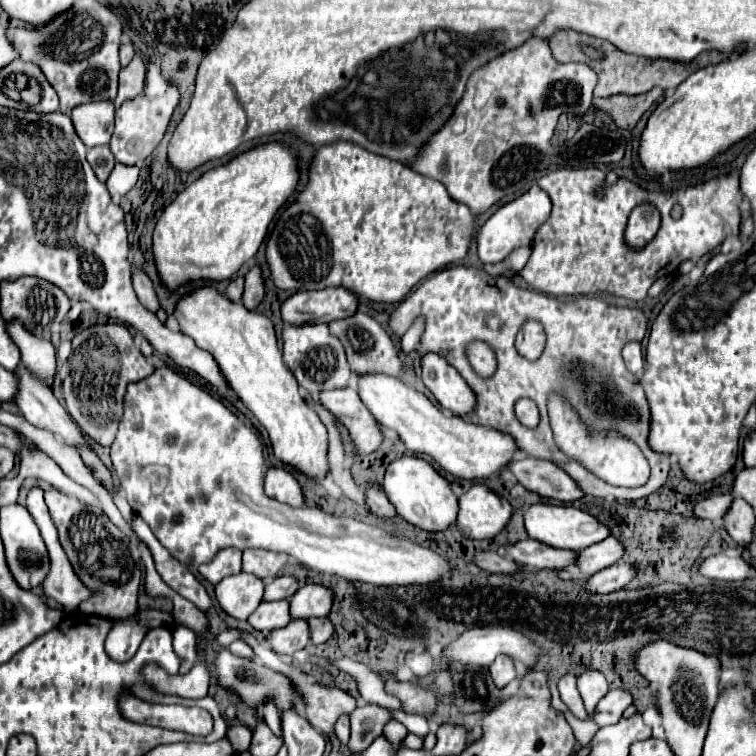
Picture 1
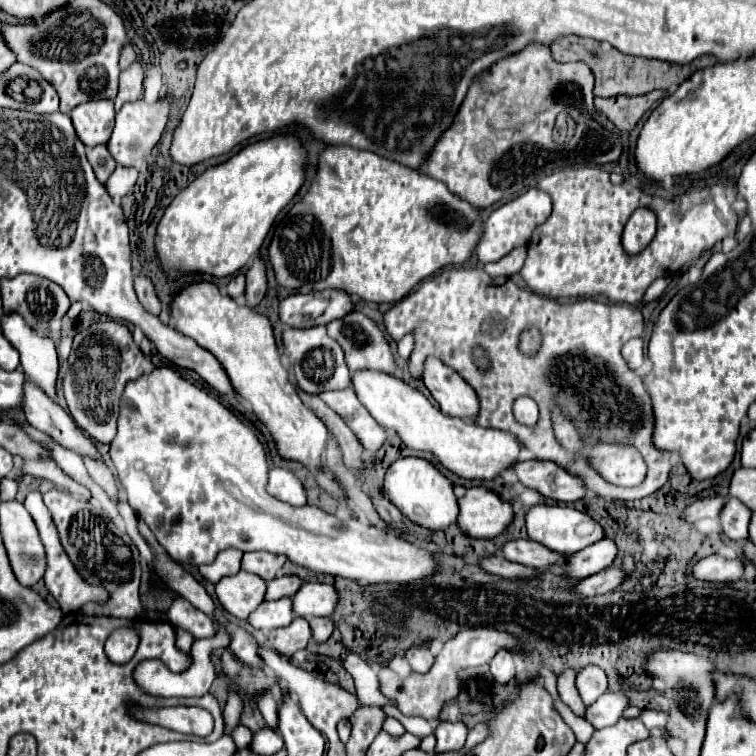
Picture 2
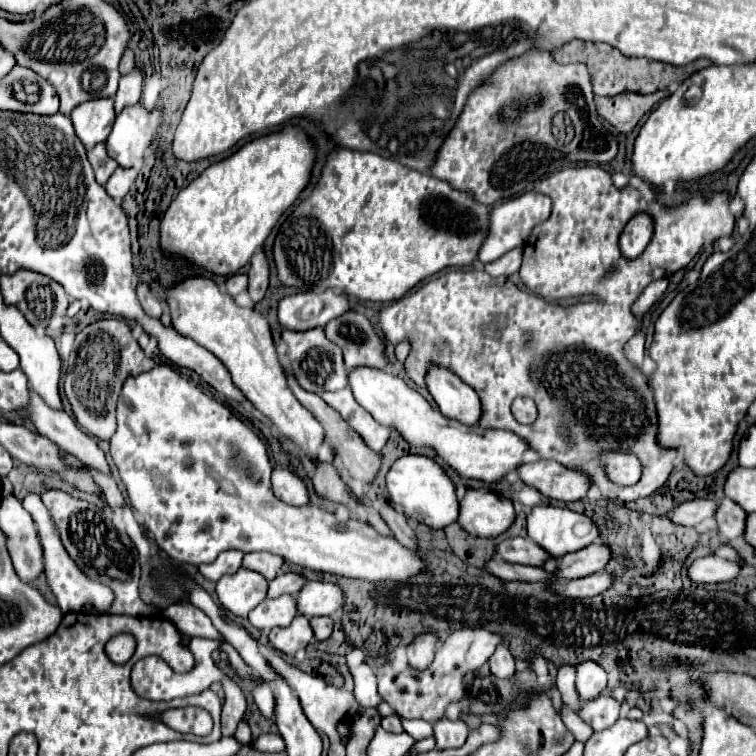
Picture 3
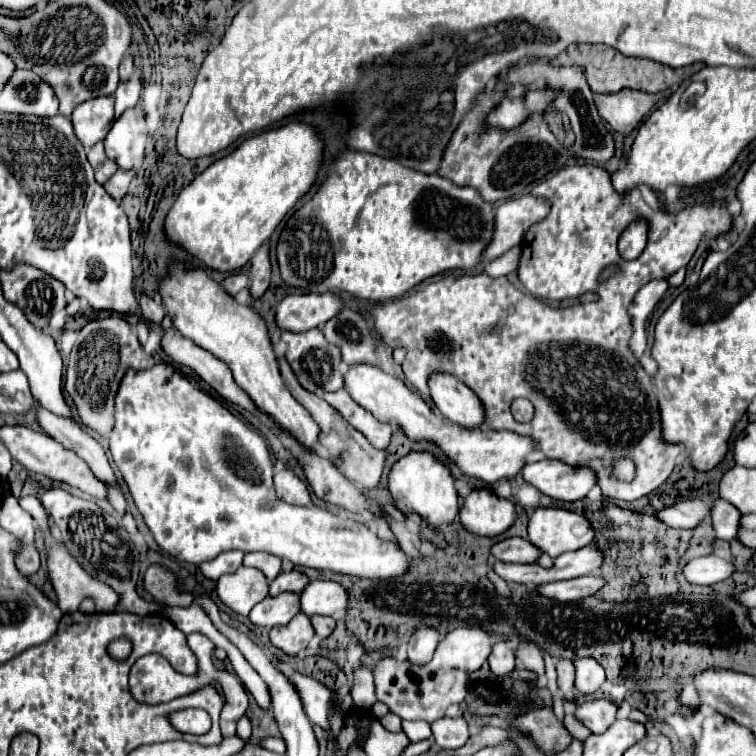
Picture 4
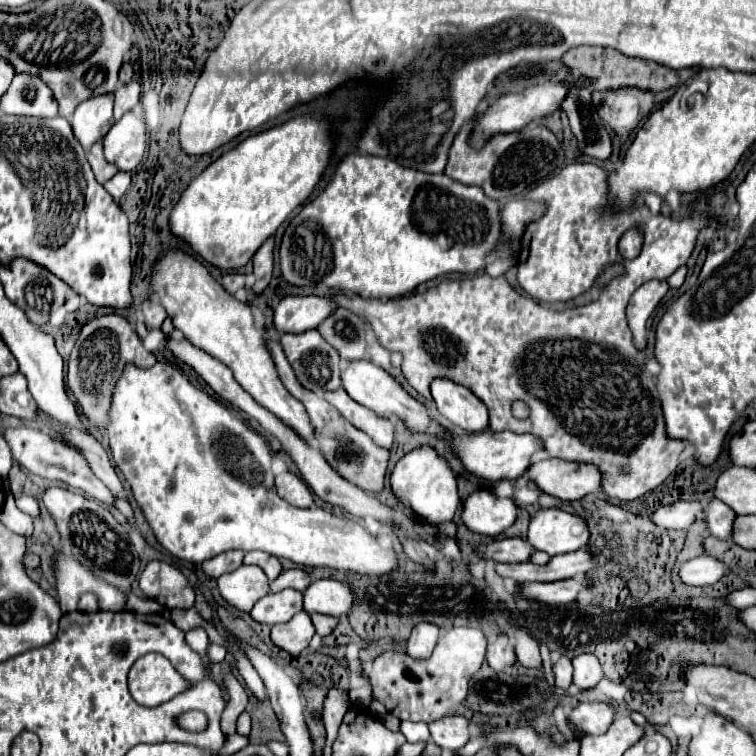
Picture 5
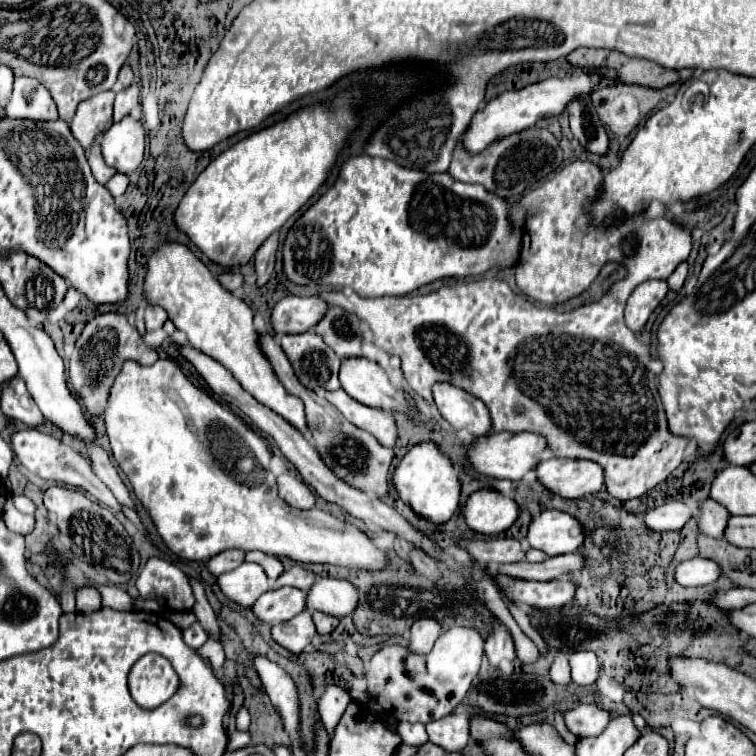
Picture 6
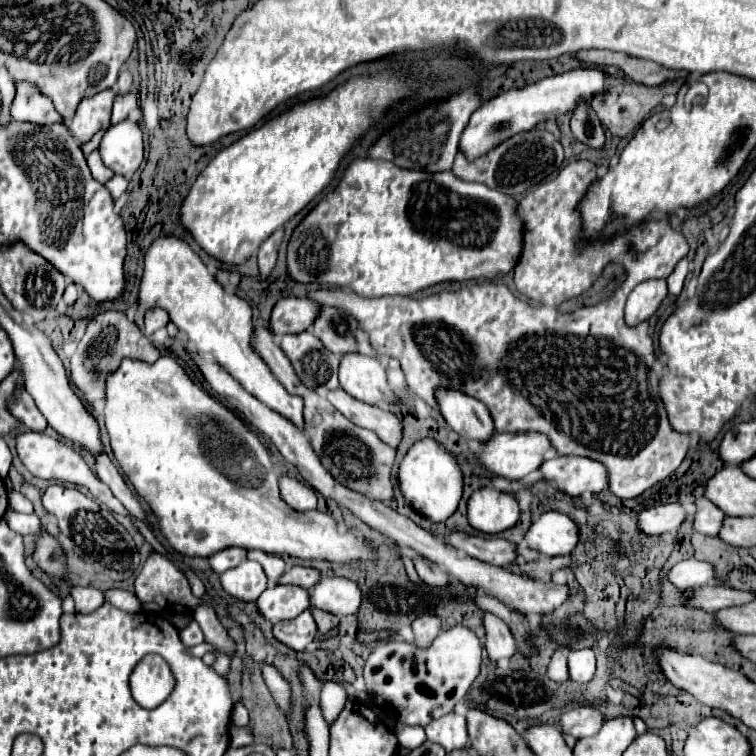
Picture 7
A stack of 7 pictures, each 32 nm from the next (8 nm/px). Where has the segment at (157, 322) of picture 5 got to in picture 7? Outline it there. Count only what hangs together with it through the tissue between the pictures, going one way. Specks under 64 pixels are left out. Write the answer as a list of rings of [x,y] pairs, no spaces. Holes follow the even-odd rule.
[[[152,308],[152,310],[148,310],[148,312],[146,312],[144,334],[146,334],[146,336],[150,336],[150,334],[154,334],[156,330],[164,328],[168,322],[170,322],[170,316],[168,316],[168,312],[166,312],[166,310],[162,310],[162,308]]]

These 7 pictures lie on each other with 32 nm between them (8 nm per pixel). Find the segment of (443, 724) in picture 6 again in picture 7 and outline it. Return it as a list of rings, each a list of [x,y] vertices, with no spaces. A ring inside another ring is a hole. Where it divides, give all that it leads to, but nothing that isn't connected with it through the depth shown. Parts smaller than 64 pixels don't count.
[[[464,699],[460,700],[450,714],[432,720],[426,726],[426,736],[432,742],[438,742],[446,748],[446,752],[452,752],[468,742],[466,734],[466,718],[464,718]]]

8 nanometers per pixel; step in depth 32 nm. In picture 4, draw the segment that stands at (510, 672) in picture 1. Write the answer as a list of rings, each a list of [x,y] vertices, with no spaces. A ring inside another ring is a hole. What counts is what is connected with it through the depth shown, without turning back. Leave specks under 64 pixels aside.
[[[498,640],[492,644],[492,652],[488,656],[488,664],[492,668],[494,674],[498,676],[504,676],[508,672],[514,670],[514,664],[516,664],[516,656],[514,656],[514,650],[510,648],[508,640]]]

